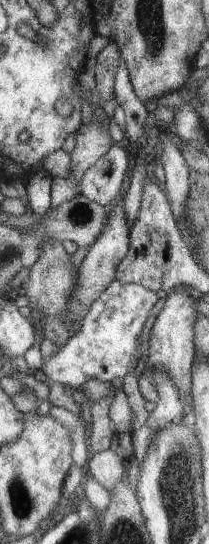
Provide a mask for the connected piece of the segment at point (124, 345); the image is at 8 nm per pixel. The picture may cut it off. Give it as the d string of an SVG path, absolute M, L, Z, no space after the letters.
M114 280L94 299L84 318L80 319L80 329L76 334L72 334L55 355L41 359L37 370L39 375L46 383L54 382L74 389L80 388L89 379L110 383L115 377L124 376L132 367L138 335L141 335L144 322L157 301L154 291L138 284Z

